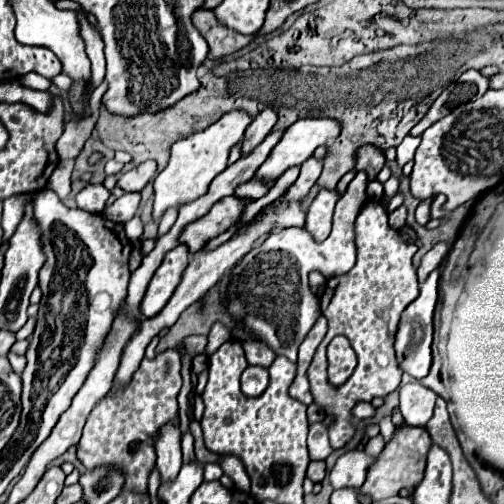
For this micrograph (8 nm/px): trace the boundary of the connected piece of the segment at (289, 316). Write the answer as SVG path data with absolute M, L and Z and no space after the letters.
M357 172L351 180L347 192L335 206L333 230L325 242L317 244L303 228L285 228L281 232L273 232L263 244L255 246L243 260L239 260L239 266L231 270L229 290L225 294L225 302L221 302L223 308L229 310L233 320L241 320L251 332L261 336L261 340L267 342L277 355L284 355L293 363L298 359L299 344L321 316L319 298L315 298L307 282L307 274L311 270L319 270L325 278L333 278L349 272L355 264L353 222L367 200L367 182L365 172Z

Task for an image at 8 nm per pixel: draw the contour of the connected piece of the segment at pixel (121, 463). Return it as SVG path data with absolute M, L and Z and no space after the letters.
M167 348L159 352L153 360L143 358L129 386L107 394L89 414L87 424L83 428L83 436L77 444L77 456L85 464L85 468L119 468L125 474L125 484L121 490L147 494L147 482L151 470L155 468L155 442L159 438L159 430L169 422L179 424L177 394L181 386L181 358L177 350Z

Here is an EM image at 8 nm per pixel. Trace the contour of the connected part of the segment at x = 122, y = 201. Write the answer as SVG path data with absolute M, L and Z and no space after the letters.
M139 192L137 194L123 194L121 198L115 200L115 204L111 204L103 210L103 216L113 220L113 222L123 222L125 224L127 220L131 220L135 216L139 200L141 200Z

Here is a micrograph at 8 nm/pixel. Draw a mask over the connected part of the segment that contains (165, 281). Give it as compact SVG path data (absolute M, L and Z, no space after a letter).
M179 244L171 252L165 254L165 260L161 262L155 276L151 278L147 294L141 302L143 316L147 316L147 318L155 316L169 302L171 294L175 292L185 268L187 268L187 256L189 256L189 248L185 244Z

